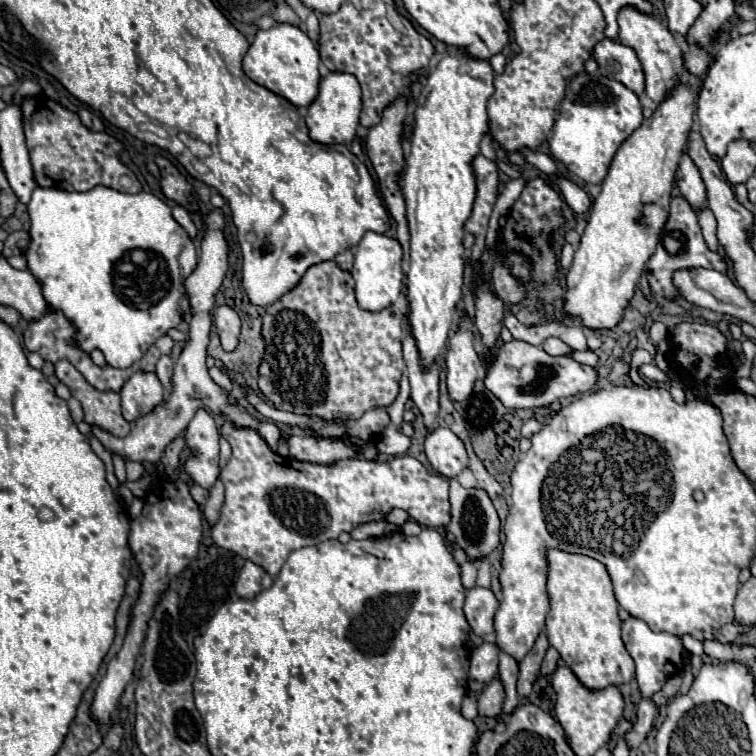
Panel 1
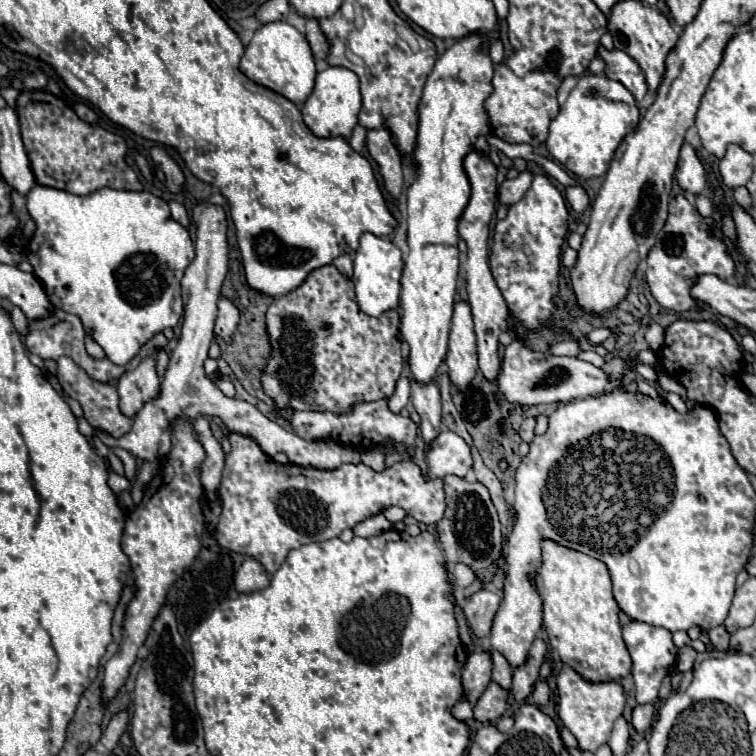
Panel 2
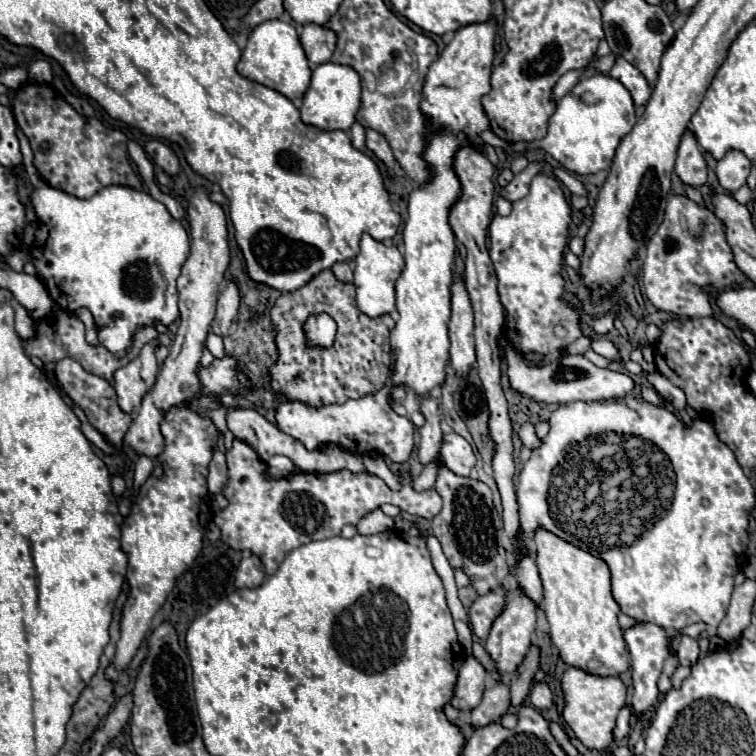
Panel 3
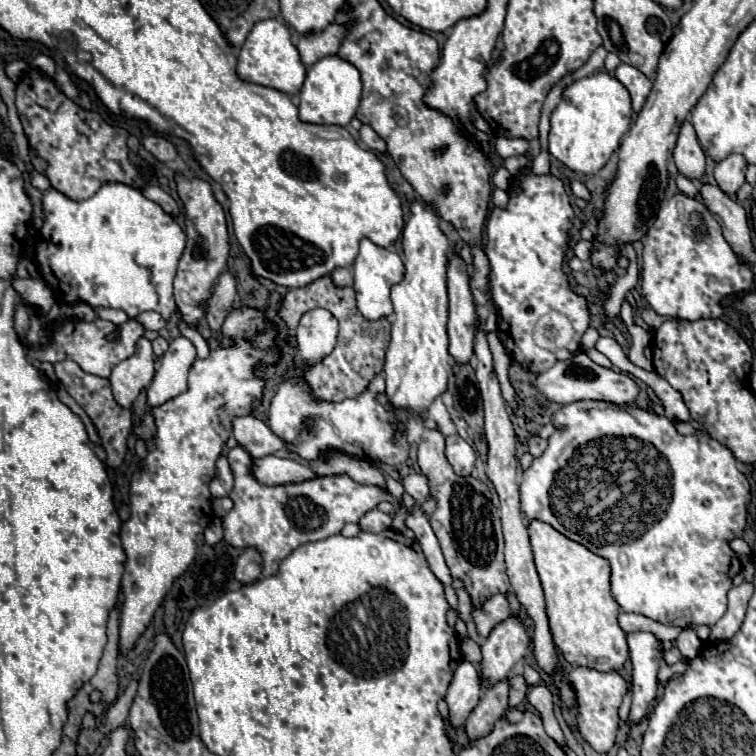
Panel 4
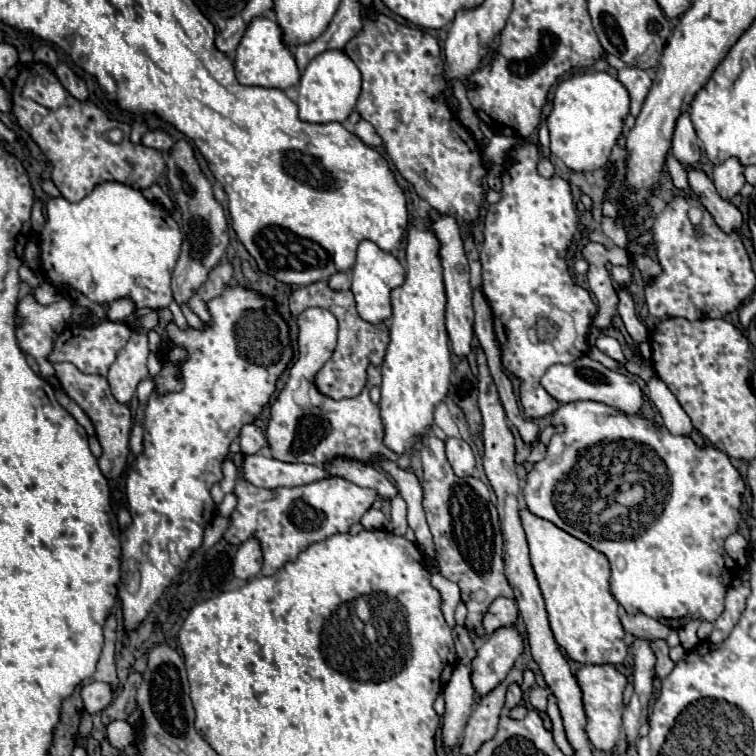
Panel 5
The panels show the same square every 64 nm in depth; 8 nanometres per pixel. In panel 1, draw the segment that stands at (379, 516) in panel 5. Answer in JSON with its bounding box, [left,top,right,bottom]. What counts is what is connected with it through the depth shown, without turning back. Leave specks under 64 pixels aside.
[350,520,386,540]

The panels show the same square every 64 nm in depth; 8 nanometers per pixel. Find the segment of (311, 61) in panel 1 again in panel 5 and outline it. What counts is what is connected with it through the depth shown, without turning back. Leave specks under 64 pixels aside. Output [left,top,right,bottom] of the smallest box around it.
[234,16,300,88]

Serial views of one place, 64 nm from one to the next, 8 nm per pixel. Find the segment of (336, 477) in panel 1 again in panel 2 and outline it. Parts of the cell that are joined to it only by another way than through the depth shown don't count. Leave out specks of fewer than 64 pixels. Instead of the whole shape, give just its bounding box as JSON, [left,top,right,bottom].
[216,434,444,576]

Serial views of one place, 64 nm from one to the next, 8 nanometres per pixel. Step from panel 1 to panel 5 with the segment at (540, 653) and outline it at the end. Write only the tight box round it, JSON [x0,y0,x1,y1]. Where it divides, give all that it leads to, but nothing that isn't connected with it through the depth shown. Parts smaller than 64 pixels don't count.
[504,684,522,710]

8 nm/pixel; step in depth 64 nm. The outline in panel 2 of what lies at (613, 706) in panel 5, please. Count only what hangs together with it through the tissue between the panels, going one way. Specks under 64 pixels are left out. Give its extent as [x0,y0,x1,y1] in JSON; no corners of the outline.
[558,666,624,752]

